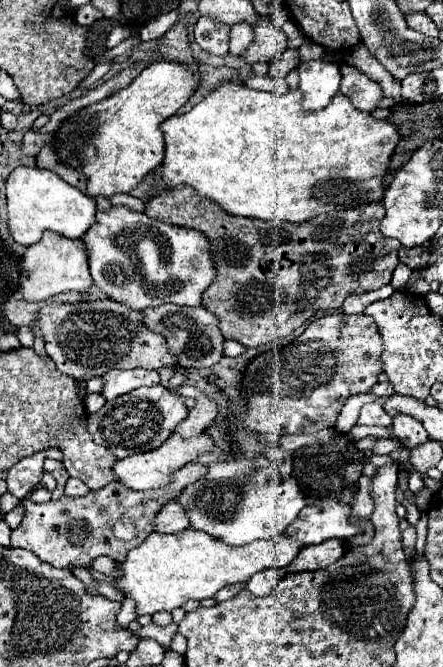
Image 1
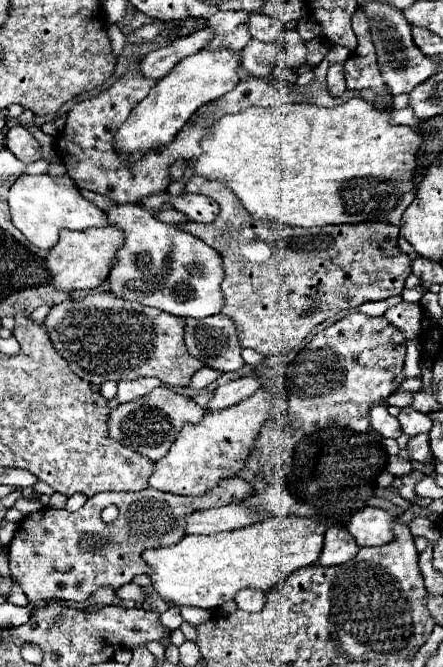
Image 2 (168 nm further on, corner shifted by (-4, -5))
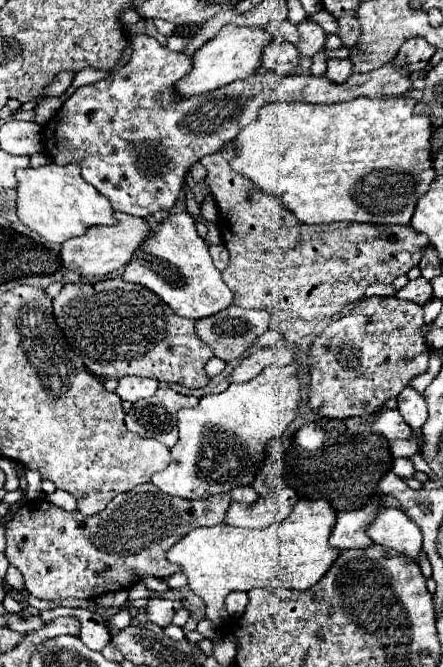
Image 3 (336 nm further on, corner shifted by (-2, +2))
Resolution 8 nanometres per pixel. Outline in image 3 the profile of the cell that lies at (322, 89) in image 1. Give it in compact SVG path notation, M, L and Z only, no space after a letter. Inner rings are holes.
M331 58L327 60L327 72L325 78L329 78L335 84L343 84L351 74L353 74L353 62L349 60L339 60L339 58Z

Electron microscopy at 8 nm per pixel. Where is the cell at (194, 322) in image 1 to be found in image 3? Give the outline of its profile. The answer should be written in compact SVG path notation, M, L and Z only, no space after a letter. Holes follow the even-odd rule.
M229 306L215 316L197 320L197 336L213 348L217 358L225 362L233 362L241 358L255 344L255 340L269 328L269 322L271 322L271 314L267 310L247 310L239 306Z

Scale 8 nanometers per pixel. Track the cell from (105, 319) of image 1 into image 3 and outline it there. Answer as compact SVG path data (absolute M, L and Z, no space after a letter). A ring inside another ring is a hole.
M121 276L105 278L95 284L65 284L53 300L53 314L75 354L83 358L85 368L103 380L147 376L159 382L175 382L185 388L205 388L211 380L205 372L205 364L213 358L213 350L195 334L195 322L177 316L171 306L145 286L129 284Z

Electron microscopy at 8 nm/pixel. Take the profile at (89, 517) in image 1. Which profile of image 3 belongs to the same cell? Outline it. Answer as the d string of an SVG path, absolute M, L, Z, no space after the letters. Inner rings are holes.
M139 484L131 492L117 494L103 512L95 516L83 516L79 510L65 512L57 506L53 506L47 500L27 500L5 524L5 536L7 536L7 548L5 556L9 564L15 564L19 572L25 578L25 590L37 598L43 600L57 600L57 598L97 598L105 592L113 590L129 590L137 582L141 582L147 576L155 578L169 578L171 574L179 572L179 566L173 566L167 560L167 550L173 546L173 542L179 542L181 536L185 536L189 530L197 526L215 526L225 522L225 514L231 502L241 504L253 504L257 502L257 492L253 486L241 486L237 490L231 490L221 496L211 496L207 500L183 500L169 496L153 484Z

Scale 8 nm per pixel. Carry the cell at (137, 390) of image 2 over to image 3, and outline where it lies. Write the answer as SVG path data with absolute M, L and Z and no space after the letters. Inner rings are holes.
M125 376L119 380L117 386L117 396L127 402L137 402L141 398L149 398L155 394L159 388L159 382L153 378L143 378L143 376Z

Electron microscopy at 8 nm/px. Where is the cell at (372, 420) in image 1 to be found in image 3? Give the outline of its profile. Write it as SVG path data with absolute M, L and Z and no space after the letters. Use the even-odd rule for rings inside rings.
M399 410L379 412L373 422L373 432L381 434L387 440L397 440L397 438L407 440L413 434L413 430L407 426L407 422L399 414Z

